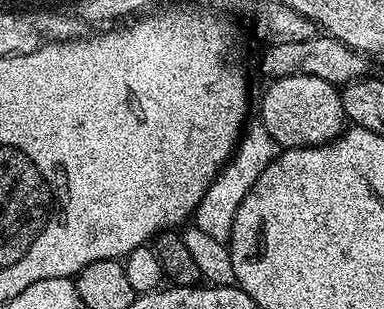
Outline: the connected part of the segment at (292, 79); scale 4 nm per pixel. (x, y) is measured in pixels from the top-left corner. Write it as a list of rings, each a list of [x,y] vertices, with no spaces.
[[[291,75],[268,82],[261,97],[260,124],[271,131],[278,146],[287,149],[302,149],[308,145],[326,145],[341,136],[347,125],[347,118],[341,106],[338,86],[311,75]]]

